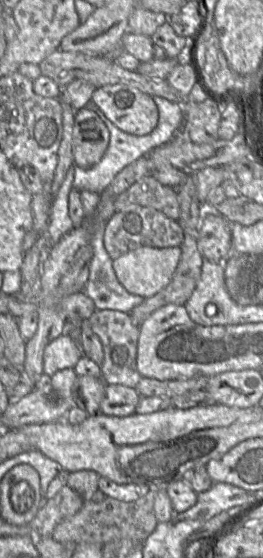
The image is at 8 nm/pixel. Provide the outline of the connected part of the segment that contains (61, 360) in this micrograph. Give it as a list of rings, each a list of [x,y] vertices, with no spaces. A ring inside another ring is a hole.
[[[63,334],[49,343],[43,354],[43,370],[50,377],[57,371],[74,368],[78,360],[83,356],[76,340]]]

